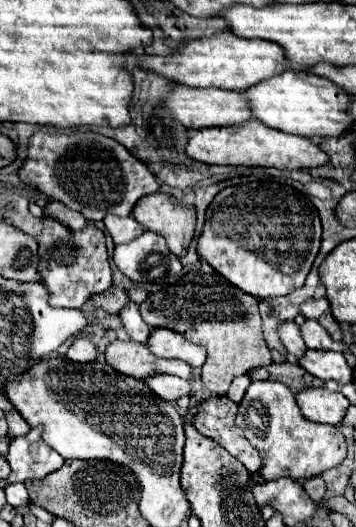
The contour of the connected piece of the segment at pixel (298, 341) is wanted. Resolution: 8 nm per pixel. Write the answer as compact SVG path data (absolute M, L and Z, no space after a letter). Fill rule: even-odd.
M283 321L279 327L277 327L277 333L279 333L279 339L281 343L285 345L287 353L295 355L295 357L303 357L307 347L305 347L305 341L301 339L301 333L299 333L299 325L295 321Z

